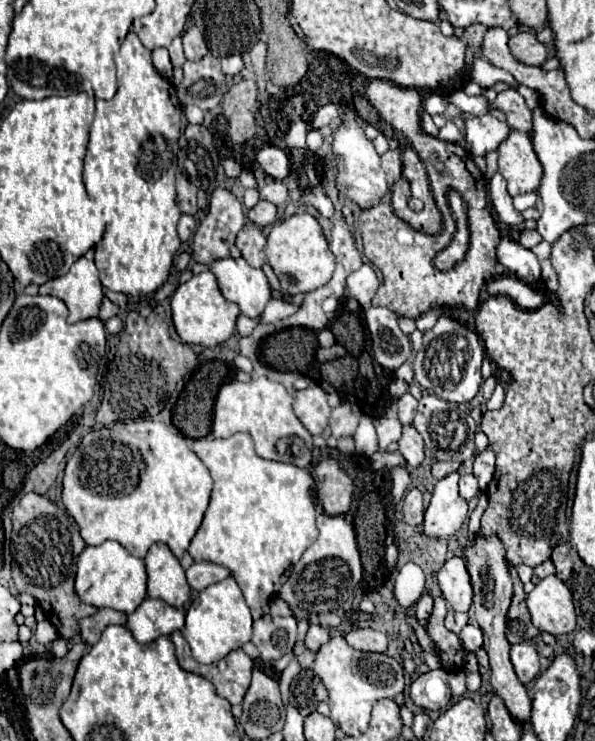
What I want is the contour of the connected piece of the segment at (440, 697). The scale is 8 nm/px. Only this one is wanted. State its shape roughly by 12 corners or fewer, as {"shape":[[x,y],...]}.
{"shape":[[434,669],[410,685],[418,709],[442,711],[452,697],[448,673]]}

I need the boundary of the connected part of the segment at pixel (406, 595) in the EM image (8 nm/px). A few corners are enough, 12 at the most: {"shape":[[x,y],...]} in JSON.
{"shape":[[415,563],[396,577],[394,597],[402,609],[416,605],[425,574]]}

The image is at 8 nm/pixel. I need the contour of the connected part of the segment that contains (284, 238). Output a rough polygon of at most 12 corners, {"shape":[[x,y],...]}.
{"shape":[[310,213],[276,223],[264,249],[284,291],[330,281],[336,259]]}

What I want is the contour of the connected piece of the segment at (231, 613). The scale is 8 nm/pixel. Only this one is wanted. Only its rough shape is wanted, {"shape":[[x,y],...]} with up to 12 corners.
{"shape":[[232,577],[206,587],[186,613],[198,663],[252,639],[252,615]]}

